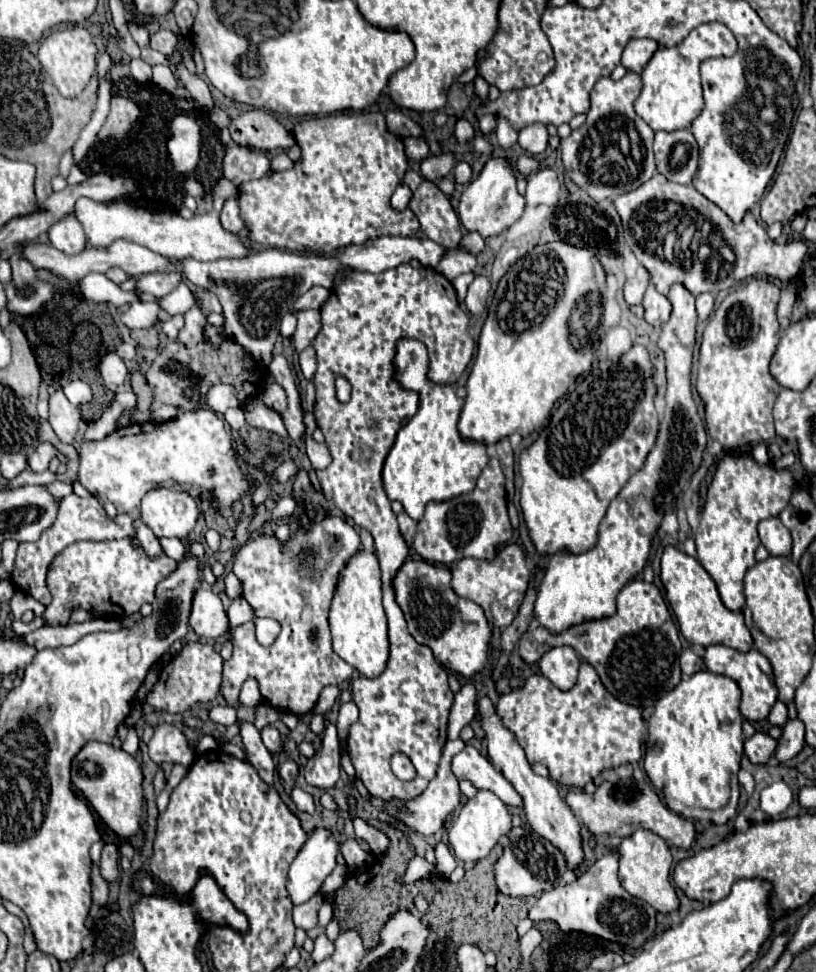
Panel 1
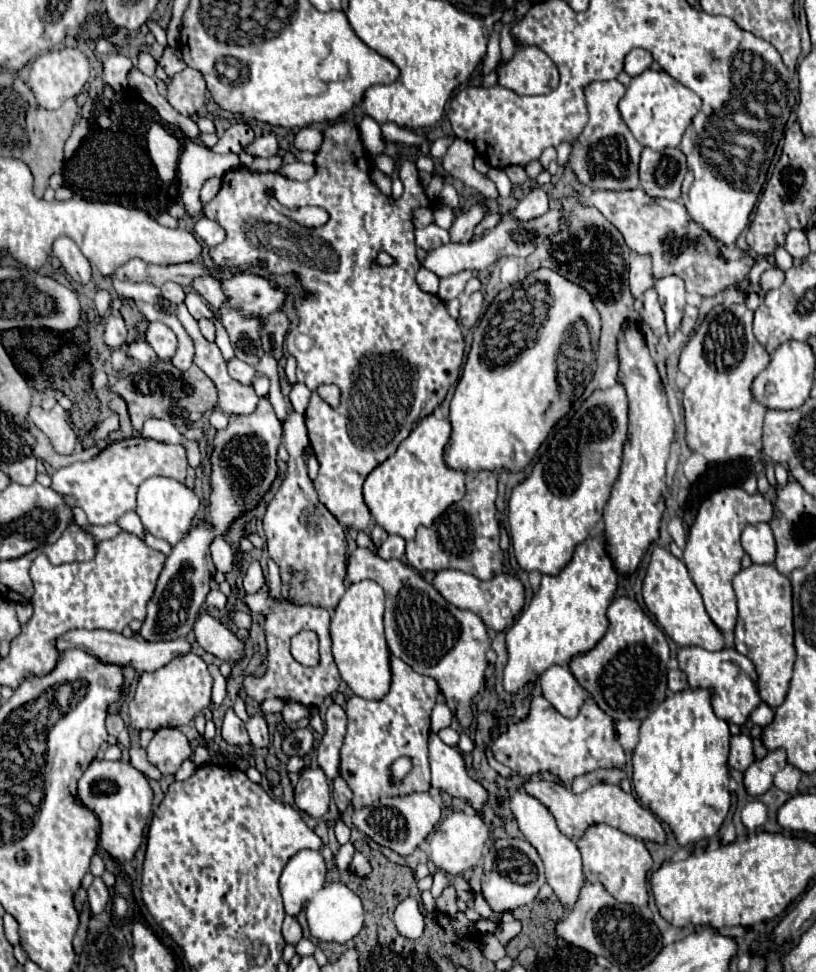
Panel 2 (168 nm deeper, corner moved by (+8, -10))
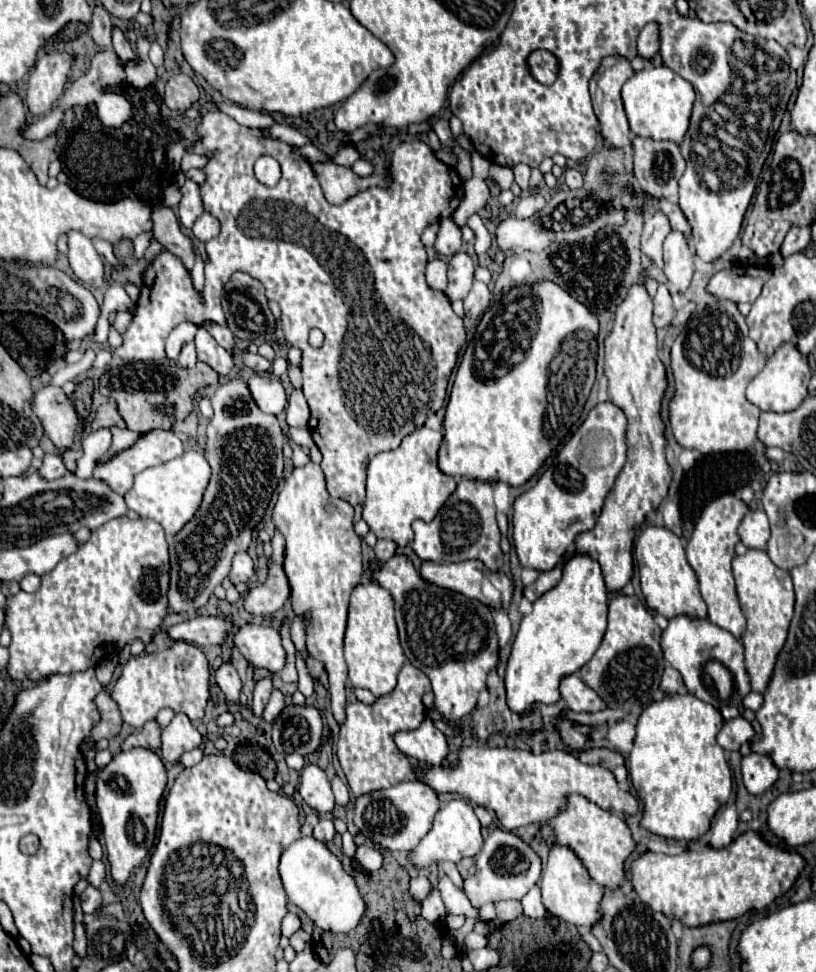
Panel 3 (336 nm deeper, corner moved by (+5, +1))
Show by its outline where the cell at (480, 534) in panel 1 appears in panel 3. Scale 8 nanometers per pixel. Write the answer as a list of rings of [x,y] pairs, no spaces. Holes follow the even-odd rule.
[[[457,477],[455,493],[445,501],[431,523],[417,519],[413,523],[415,539],[411,541],[411,549],[417,553],[421,561],[439,561],[453,563],[465,559],[479,559],[489,571],[499,571],[503,565],[503,551],[499,547],[499,527],[495,521],[495,505],[493,505],[493,489],[495,481],[475,481],[467,477]]]

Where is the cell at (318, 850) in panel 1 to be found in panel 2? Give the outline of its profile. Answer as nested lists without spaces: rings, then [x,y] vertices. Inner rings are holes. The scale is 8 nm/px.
[[[300,850],[288,860],[280,876],[280,892],[288,916],[296,916],[306,908],[310,934],[318,940],[346,944],[362,928],[364,910],[360,898],[342,882],[326,882],[326,862],[318,850]]]

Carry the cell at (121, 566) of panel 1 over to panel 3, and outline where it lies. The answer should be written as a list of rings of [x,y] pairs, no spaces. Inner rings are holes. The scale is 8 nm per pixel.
[[[117,517],[107,521],[105,525],[101,525],[97,531],[91,533],[89,541],[83,543],[73,555],[61,559],[57,563],[57,567],[45,575],[41,575],[41,587],[33,593],[19,593],[7,599],[9,605],[9,613],[7,613],[7,627],[11,631],[11,645],[9,645],[9,665],[7,665],[7,673],[13,681],[39,681],[51,673],[73,673],[73,671],[83,671],[91,665],[97,665],[103,657],[111,657],[113,653],[119,653],[123,649],[125,643],[131,643],[133,639],[143,639],[145,643],[151,641],[151,637],[155,635],[157,627],[161,625],[163,617],[167,615],[167,581],[169,581],[169,553],[167,553],[167,541],[165,541],[165,533],[163,527],[151,519],[137,519],[131,521],[129,517]],[[147,581],[155,581],[155,591],[153,593],[145,593],[145,583]]]

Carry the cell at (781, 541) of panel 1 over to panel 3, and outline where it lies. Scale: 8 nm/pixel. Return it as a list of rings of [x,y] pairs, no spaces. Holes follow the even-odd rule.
[[[763,509],[749,511],[743,517],[739,531],[741,531],[741,541],[749,549],[765,549],[767,541],[771,537],[771,533],[769,533],[769,521],[767,521],[767,515],[763,513]]]

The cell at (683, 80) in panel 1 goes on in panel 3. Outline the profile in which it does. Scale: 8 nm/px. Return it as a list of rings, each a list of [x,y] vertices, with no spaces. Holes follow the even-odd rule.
[[[647,65],[623,85],[621,97],[633,135],[651,137],[655,141],[667,139],[677,145],[683,141],[689,129],[691,107],[695,101],[695,89],[687,79],[671,71],[667,65]]]

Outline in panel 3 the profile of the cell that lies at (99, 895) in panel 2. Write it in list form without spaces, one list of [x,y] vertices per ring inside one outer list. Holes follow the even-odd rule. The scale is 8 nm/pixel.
[[[89,885],[83,893],[81,893],[81,907],[83,907],[83,913],[97,913],[99,907],[101,907],[101,891],[93,885]]]

